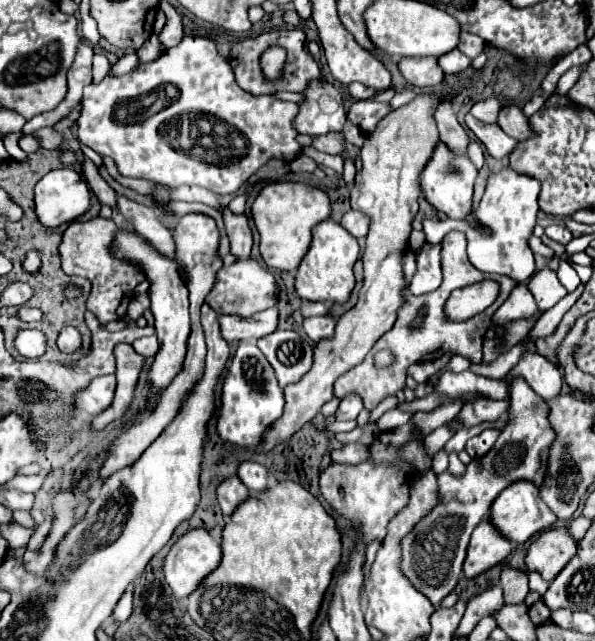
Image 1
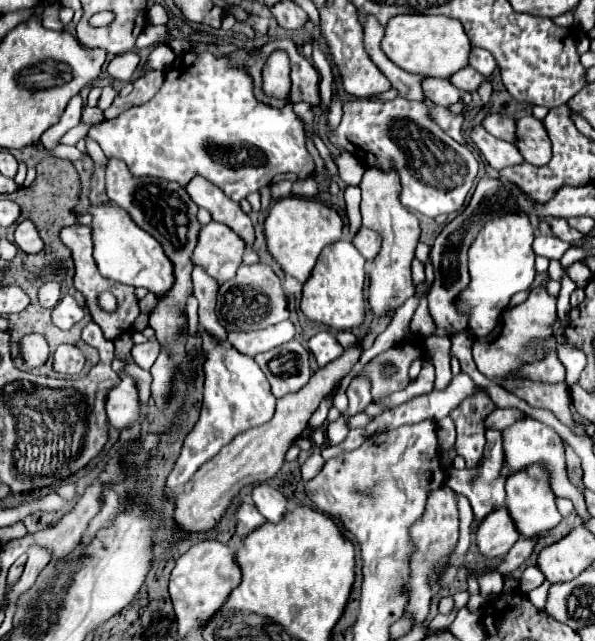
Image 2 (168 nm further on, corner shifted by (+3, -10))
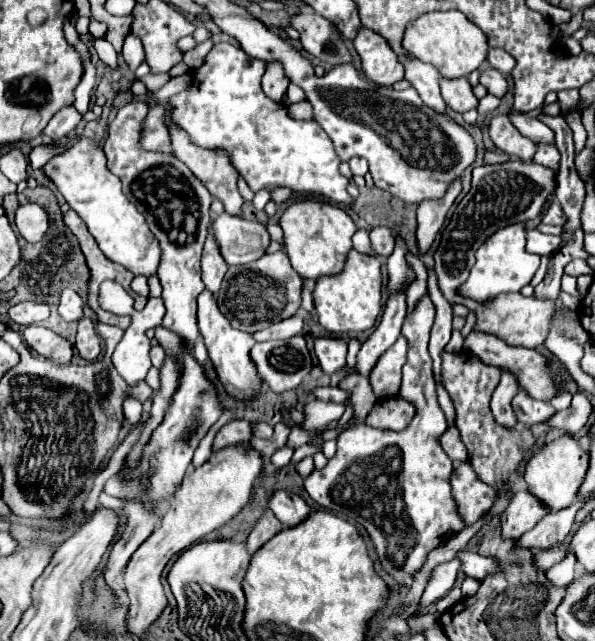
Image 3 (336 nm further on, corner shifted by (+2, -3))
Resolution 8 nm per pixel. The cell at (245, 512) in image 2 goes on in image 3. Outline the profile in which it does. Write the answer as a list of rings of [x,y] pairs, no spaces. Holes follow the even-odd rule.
[[[264,510],[264,514],[254,524],[254,528],[252,528],[252,532],[250,532],[248,540],[246,540],[248,552],[254,554],[262,544],[266,544],[266,540],[270,540],[280,530],[282,530],[282,524],[278,522],[278,518],[270,510]]]

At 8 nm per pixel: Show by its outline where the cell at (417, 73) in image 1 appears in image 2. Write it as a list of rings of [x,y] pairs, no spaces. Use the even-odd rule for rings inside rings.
[[[425,77],[423,79],[423,91],[431,103],[441,105],[441,107],[451,107],[461,99],[461,91],[449,79]]]

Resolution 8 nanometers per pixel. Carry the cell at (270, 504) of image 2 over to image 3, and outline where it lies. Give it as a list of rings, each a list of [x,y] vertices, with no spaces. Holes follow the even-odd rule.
[[[286,490],[272,492],[272,496],[268,500],[268,508],[276,514],[276,518],[284,526],[296,526],[310,512],[310,506],[298,494],[292,494],[292,492],[286,492]]]

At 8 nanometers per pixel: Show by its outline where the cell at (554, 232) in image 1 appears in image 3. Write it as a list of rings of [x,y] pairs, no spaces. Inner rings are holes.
[[[530,230],[530,232],[528,232],[526,250],[532,252],[532,254],[538,254],[538,256],[552,256],[560,246],[562,246],[562,238],[560,238],[560,236],[542,234],[540,230]]]

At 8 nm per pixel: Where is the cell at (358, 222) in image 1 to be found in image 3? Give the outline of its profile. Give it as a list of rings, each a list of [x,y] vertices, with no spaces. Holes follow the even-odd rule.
[[[378,226],[378,228],[372,228],[370,230],[370,244],[372,244],[372,250],[382,256],[382,258],[388,258],[394,250],[394,232],[386,226]]]

